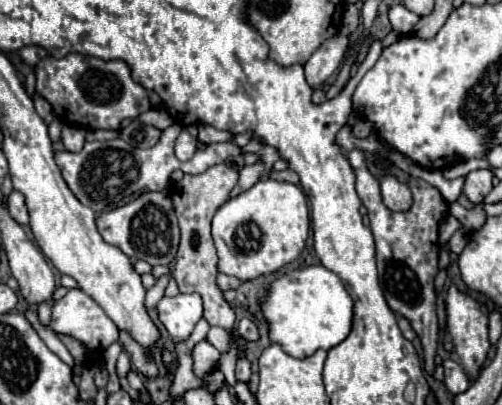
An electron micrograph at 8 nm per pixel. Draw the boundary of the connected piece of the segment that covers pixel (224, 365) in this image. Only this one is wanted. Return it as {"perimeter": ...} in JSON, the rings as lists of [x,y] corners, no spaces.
{"perimeter":[[[233,346],[227,354],[221,356],[219,360],[219,370],[225,374],[225,380],[229,386],[235,386],[237,380],[235,380],[235,362],[237,362],[237,348]]]}

